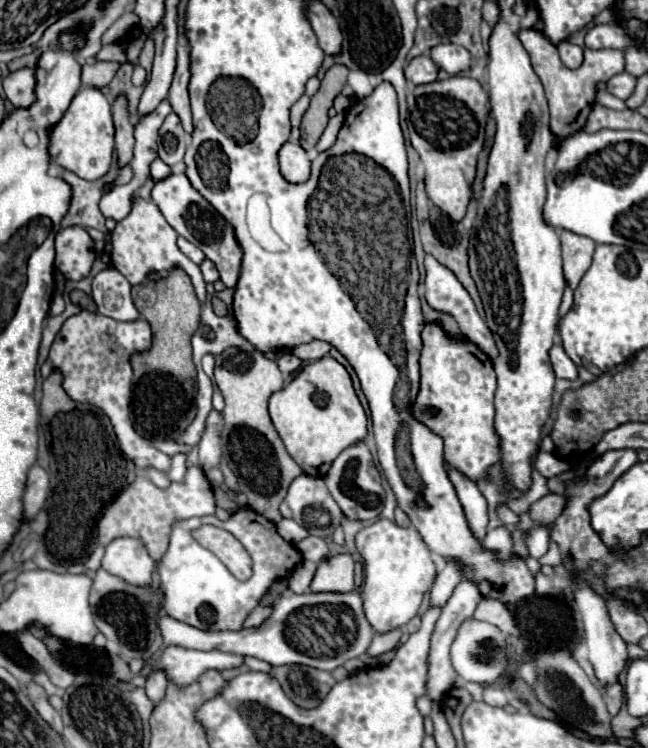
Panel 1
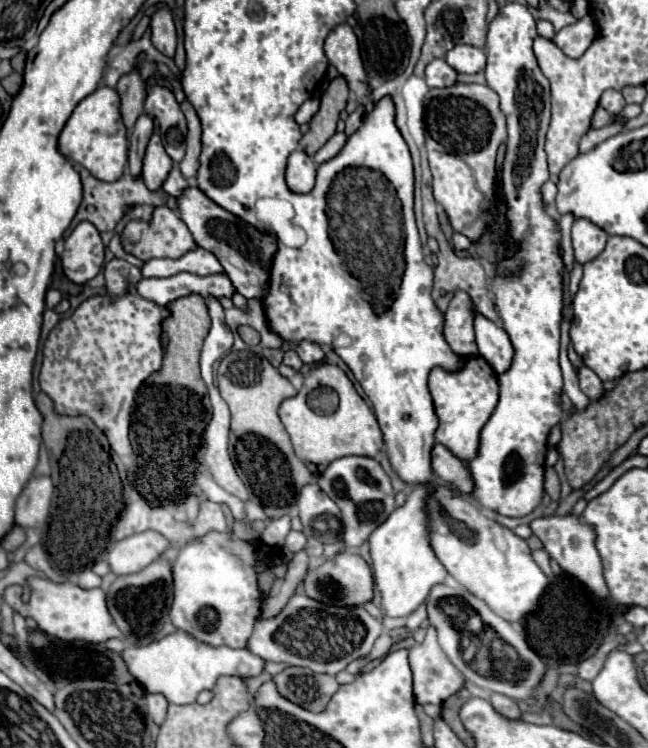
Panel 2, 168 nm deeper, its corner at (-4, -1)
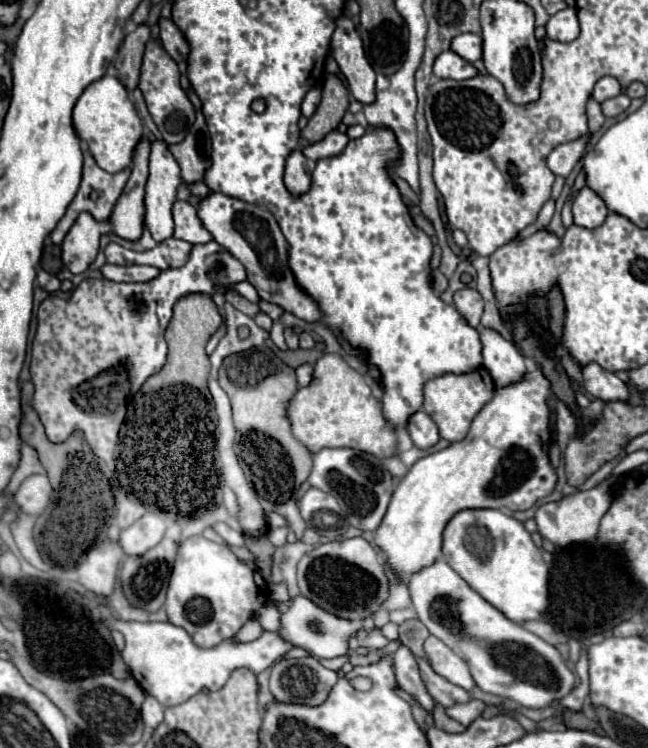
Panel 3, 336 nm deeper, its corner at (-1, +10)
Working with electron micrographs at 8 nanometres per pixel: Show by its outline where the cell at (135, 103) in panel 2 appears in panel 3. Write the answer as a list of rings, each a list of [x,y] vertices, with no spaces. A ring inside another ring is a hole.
[[[139,24],[131,34],[125,36],[117,56],[115,56],[115,66],[119,70],[119,78],[123,80],[123,84],[133,90],[139,82],[139,68],[141,68],[141,58],[143,58],[143,50],[145,50],[145,42],[149,40],[149,26],[147,24]]]

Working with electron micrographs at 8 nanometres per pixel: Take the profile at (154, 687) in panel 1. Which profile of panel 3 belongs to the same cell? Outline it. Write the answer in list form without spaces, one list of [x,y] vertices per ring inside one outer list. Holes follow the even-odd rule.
[[[147,696],[143,706],[141,706],[141,720],[145,726],[149,728],[157,728],[163,720],[163,706],[157,704],[157,700],[153,700],[153,696]]]

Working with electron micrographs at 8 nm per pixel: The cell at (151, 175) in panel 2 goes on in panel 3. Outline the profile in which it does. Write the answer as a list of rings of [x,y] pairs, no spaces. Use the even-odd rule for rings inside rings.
[[[155,140],[151,144],[151,156],[149,156],[149,180],[147,180],[147,194],[145,194],[145,226],[151,232],[155,242],[163,242],[173,236],[175,224],[173,224],[173,204],[177,200],[177,188],[181,184],[181,174],[179,174],[179,164],[167,150],[165,142]]]

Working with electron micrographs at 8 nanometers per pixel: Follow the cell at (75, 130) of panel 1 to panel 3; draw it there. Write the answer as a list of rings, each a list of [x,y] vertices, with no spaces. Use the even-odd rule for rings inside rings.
[[[103,76],[97,82],[89,84],[73,110],[73,124],[81,140],[89,144],[93,158],[107,172],[121,172],[133,160],[133,152],[143,138],[141,118],[129,100],[129,94],[119,78]]]

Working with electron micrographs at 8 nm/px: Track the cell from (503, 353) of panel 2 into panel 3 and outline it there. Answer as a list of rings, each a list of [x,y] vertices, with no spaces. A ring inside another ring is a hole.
[[[481,328],[479,332],[483,342],[483,368],[495,382],[495,388],[521,382],[527,374],[527,366],[519,350],[491,328]]]

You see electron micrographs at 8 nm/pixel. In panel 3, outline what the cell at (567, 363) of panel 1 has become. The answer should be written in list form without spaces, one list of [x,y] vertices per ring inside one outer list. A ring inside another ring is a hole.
[[[587,364],[583,368],[583,382],[591,396],[603,402],[627,402],[629,386],[613,372],[607,372],[599,364]]]

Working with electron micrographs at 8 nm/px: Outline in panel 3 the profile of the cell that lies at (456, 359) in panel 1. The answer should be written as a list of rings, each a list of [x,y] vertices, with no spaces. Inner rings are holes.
[[[483,368],[469,374],[443,374],[425,384],[421,410],[427,412],[431,420],[437,424],[441,438],[449,442],[459,442],[467,436],[475,414],[493,398],[493,394],[495,394],[495,384],[487,374],[487,370]]]

